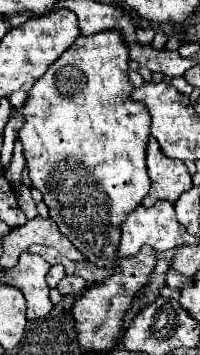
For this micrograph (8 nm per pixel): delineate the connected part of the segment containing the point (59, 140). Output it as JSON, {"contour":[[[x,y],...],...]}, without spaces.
{"contour":[[[105,30],[93,36],[81,36],[43,74],[41,82],[29,90],[29,96],[21,106],[25,124],[19,130],[19,140],[27,158],[29,178],[33,186],[43,192],[49,218],[55,220],[61,234],[67,236],[83,255],[88,256],[85,258],[97,266],[117,266],[120,223],[142,203],[151,188],[145,166],[151,118],[145,104],[131,100],[133,84],[129,82],[127,70],[129,46],[121,32]]]}

